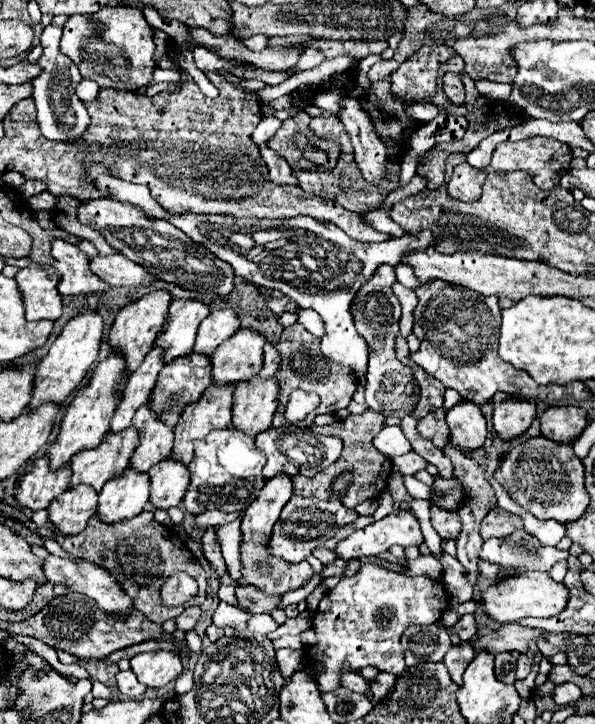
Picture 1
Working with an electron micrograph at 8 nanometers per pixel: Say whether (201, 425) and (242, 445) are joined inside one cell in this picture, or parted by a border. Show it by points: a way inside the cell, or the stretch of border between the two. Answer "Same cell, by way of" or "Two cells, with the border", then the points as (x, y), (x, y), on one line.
Two cells, with the border (188, 464), (194, 457), (197, 443), (206, 439), (210, 432), (227, 428), (231, 425)

